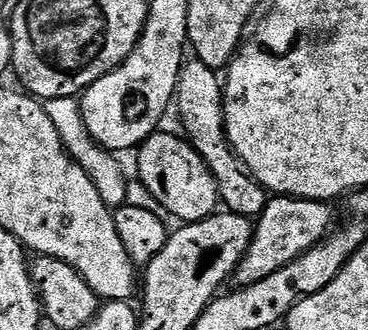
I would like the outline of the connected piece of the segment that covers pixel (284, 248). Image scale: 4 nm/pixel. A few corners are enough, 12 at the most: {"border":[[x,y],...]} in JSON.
{"border":[[268,198],[234,282],[248,287],[323,242],[334,206]]}

